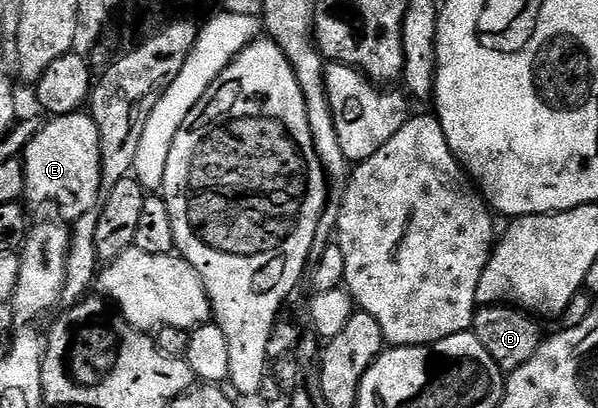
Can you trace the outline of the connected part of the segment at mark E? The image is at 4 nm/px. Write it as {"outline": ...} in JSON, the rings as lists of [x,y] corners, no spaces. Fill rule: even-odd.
{"outline":[[[90,113],[51,116],[44,121],[33,140],[25,147],[21,161],[25,168],[23,198],[32,211],[42,206],[55,206],[64,223],[73,224],[85,212],[96,209],[101,202],[101,136]]]}

